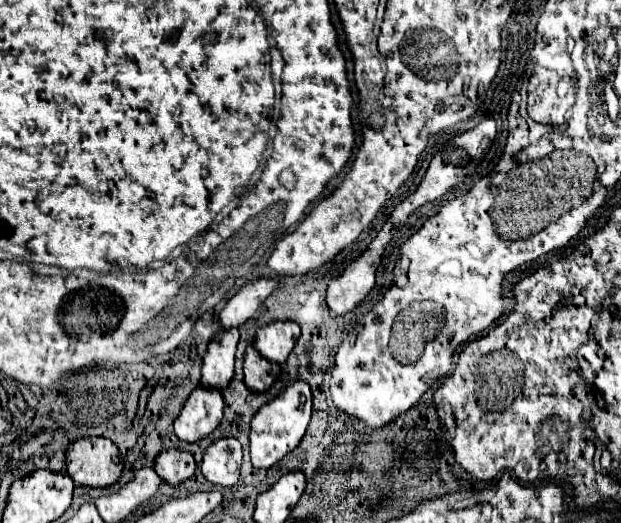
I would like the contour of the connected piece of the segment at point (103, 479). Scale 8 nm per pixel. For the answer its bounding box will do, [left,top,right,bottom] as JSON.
[66,438,124,488]

